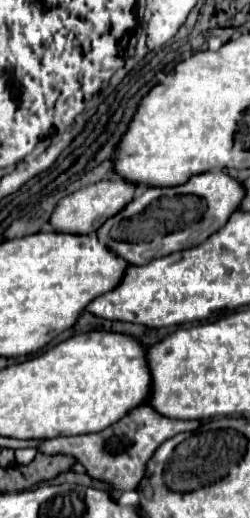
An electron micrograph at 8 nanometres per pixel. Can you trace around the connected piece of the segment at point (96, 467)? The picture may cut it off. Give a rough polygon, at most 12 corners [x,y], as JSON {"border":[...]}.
{"border":[[150,405],[100,433],[56,437],[38,451],[74,455],[90,477],[136,489],[170,437],[200,421]]}

